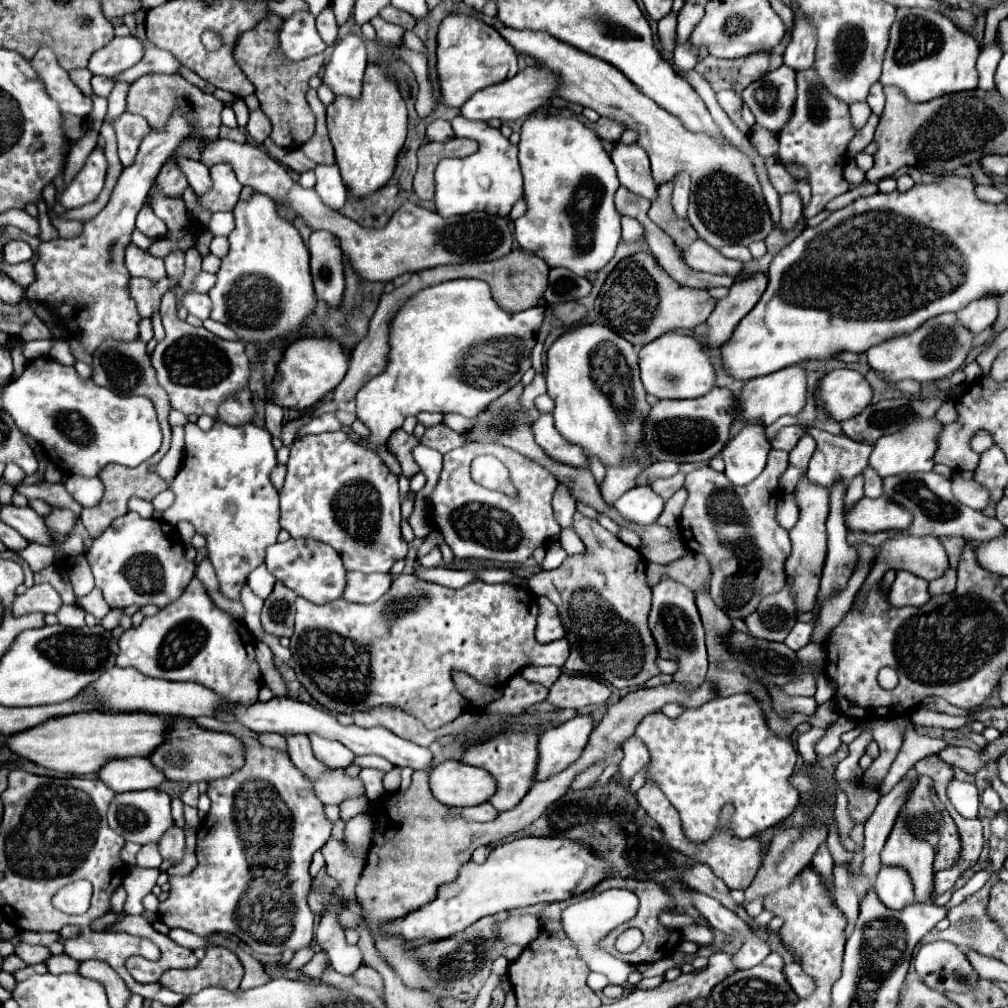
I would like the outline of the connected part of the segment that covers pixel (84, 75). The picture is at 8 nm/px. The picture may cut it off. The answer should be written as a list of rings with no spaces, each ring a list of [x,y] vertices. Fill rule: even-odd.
[[[75,69],[75,71],[71,71],[69,75],[71,75],[71,81],[73,81],[85,95],[91,95],[91,93],[93,93],[93,89],[91,89],[91,85],[89,85],[89,81],[91,81],[89,69]]]

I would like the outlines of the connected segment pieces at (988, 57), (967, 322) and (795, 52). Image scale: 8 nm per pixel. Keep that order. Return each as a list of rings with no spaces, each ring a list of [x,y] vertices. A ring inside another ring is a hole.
[[[991,41],[979,55],[977,71],[979,71],[979,87],[981,89],[993,89],[995,87],[995,69],[1003,57],[1001,47],[997,41]]]
[[[981,297],[969,303],[965,309],[961,309],[957,313],[957,319],[973,333],[981,333],[985,327],[993,325],[997,319],[997,313],[999,313],[997,299],[999,297]]]
[[[799,11],[799,15],[795,15],[795,29],[793,29],[793,37],[791,43],[787,45],[783,59],[785,65],[801,71],[801,69],[809,69],[813,65],[813,57],[815,57],[815,29],[811,25],[809,19],[803,17],[803,13]]]

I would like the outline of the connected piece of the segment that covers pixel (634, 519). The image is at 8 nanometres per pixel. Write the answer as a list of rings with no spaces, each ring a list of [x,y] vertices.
[[[633,487],[613,503],[621,517],[641,527],[655,523],[663,511],[663,505],[665,501],[657,493],[653,493],[651,487]]]

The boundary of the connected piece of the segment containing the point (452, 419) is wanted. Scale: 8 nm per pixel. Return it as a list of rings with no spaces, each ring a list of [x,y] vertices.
[[[447,413],[445,419],[443,419],[443,423],[449,425],[449,427],[451,427],[453,431],[457,431],[457,433],[463,433],[463,431],[467,431],[467,429],[473,427],[473,421],[471,421],[471,419],[461,417],[461,415],[455,415],[455,413]]]

